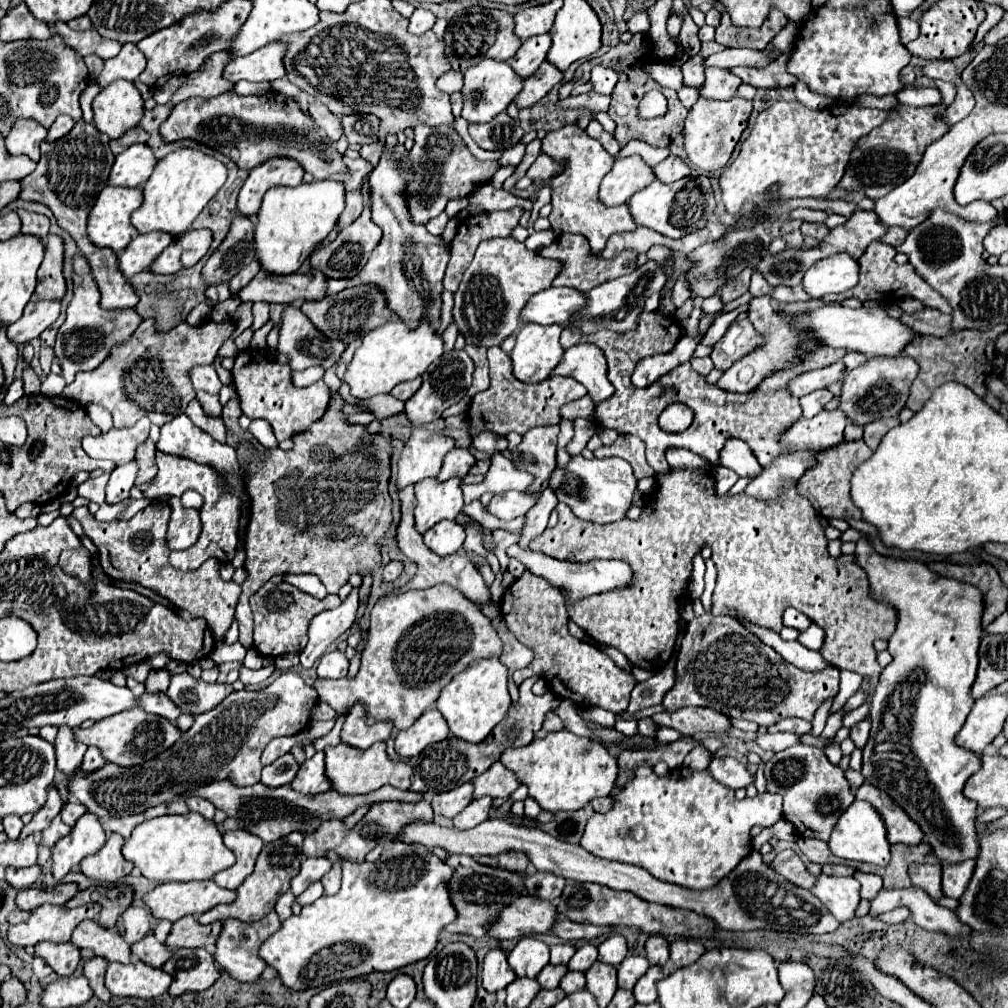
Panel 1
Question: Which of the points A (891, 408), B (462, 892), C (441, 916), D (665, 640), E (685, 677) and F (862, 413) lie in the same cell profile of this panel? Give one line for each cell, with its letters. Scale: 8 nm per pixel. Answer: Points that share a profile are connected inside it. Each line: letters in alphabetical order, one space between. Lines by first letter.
A F
B
C
D
E

